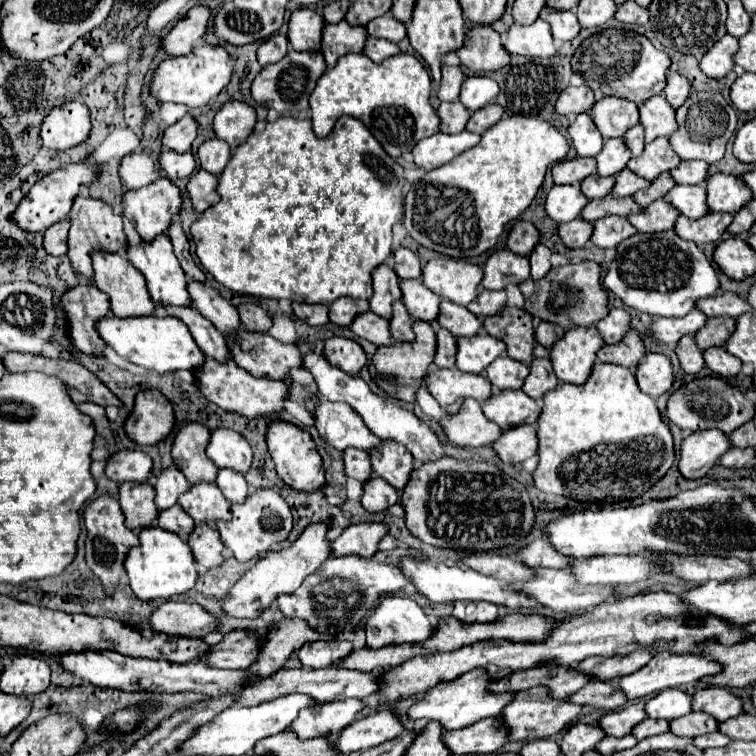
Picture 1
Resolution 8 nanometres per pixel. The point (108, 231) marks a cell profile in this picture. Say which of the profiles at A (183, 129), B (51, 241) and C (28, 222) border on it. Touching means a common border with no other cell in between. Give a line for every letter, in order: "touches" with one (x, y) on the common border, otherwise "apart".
A: apart
B: touches (66, 235)
C: touches (71, 206)

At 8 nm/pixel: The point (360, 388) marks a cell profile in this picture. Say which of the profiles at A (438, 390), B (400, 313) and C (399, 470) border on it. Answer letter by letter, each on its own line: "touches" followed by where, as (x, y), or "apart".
A: apart
B: apart
C: touches (404, 446)

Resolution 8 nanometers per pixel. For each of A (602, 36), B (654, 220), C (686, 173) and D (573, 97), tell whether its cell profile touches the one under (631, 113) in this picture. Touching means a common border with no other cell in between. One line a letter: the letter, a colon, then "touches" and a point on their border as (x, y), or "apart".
A: touches (619, 97)
B: apart
C: apart
D: touches (593, 104)

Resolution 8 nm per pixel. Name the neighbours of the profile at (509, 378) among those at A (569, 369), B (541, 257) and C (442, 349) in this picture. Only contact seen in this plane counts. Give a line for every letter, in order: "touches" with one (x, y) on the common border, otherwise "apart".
A: apart
B: apart
C: apart

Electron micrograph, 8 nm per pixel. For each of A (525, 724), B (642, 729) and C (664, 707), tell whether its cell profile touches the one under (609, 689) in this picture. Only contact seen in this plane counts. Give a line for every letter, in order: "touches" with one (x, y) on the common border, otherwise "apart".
A: touches (576, 703)
B: apart
C: apart

